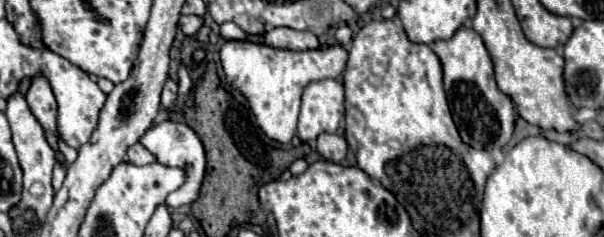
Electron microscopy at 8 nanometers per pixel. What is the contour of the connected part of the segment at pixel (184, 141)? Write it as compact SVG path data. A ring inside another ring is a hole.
M161 121L161 123L157 123L145 131L145 135L141 137L141 143L155 155L155 159L159 163L185 169L185 173L187 173L185 185L167 197L167 205L169 207L181 207L185 203L193 203L199 197L199 187L201 187L203 175L205 175L205 151L203 151L203 145L201 145L201 139L197 137L197 133L185 123Z

